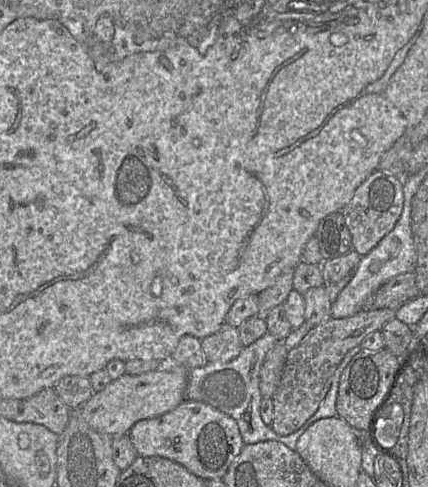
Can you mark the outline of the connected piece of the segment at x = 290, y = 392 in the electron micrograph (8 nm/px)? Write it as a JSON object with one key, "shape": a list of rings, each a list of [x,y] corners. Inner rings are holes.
{"shape":[[[392,308],[363,309],[354,316],[327,321],[313,327],[307,336],[289,350],[279,386],[272,396],[274,406],[271,428],[281,436],[300,429],[319,408],[332,383],[332,377],[346,353],[386,322],[395,317]]]}

